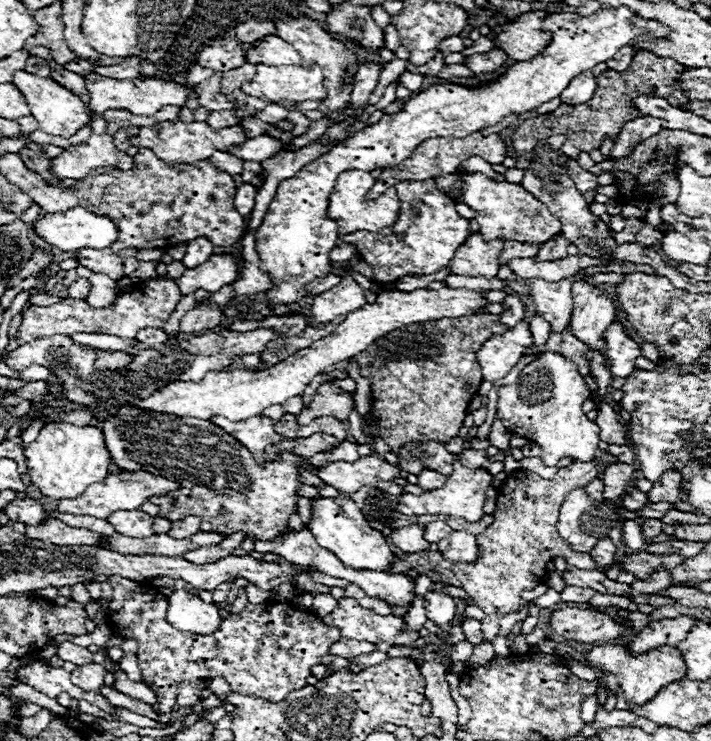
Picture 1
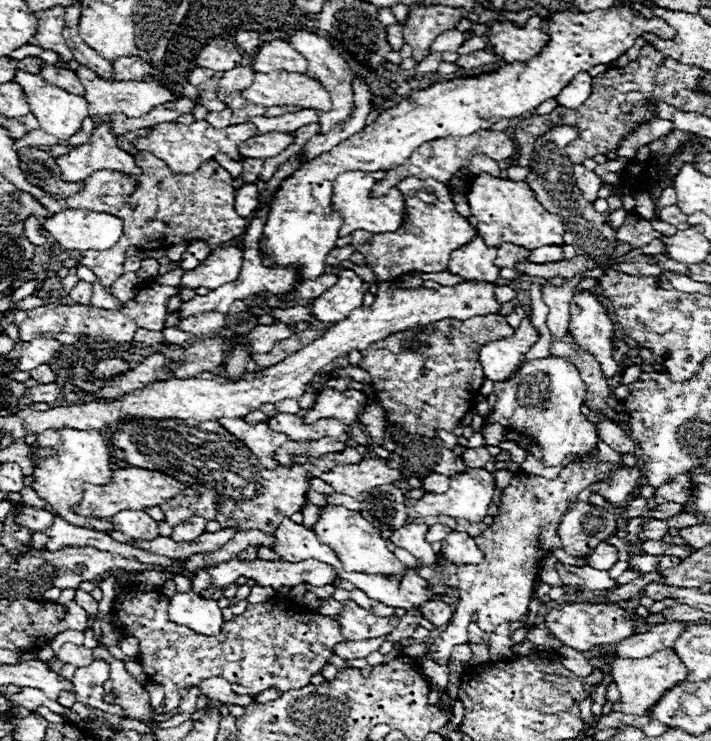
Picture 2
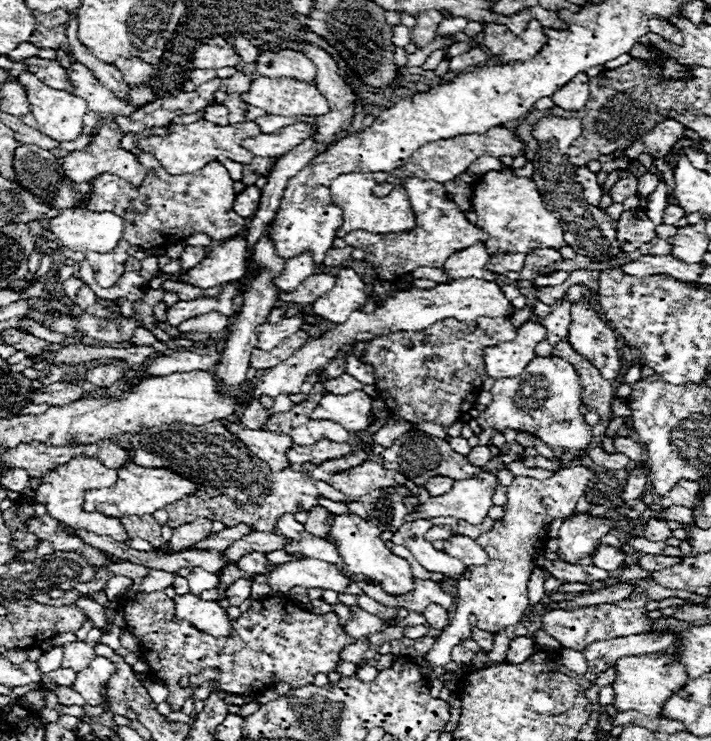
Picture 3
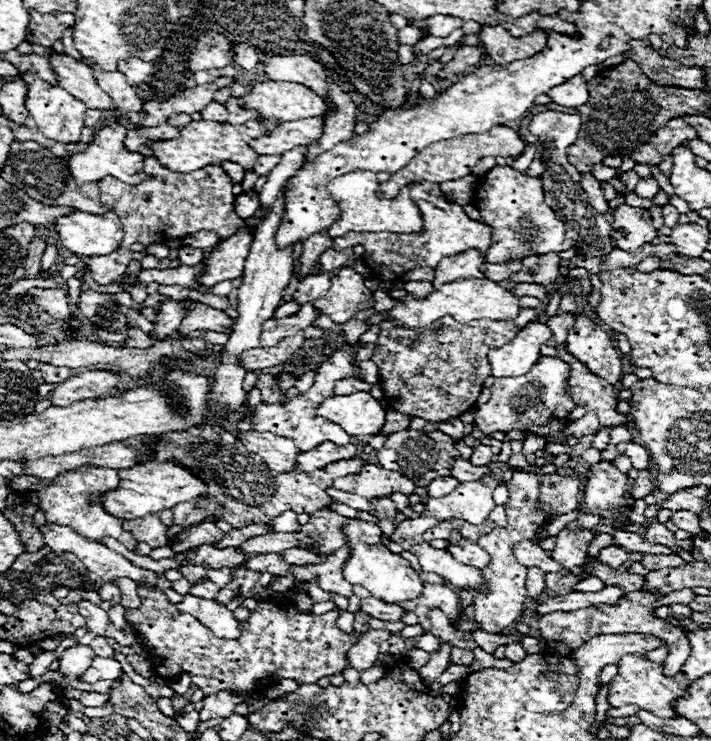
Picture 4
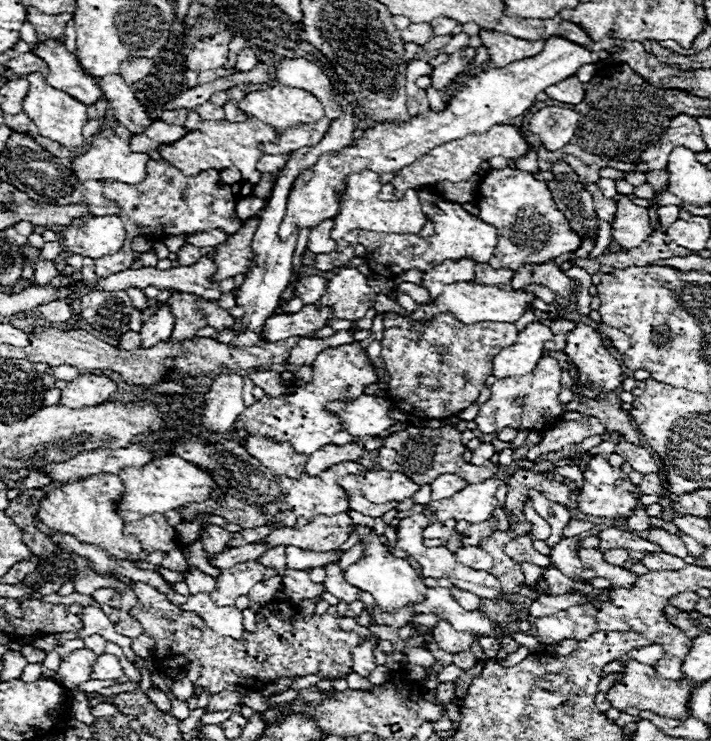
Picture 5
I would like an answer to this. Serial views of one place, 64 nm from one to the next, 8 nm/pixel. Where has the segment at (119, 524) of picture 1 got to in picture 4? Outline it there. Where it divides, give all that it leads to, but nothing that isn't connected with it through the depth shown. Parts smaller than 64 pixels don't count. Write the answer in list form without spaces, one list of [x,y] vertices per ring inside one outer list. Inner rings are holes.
[[[154,514],[154,516],[144,516],[142,520],[124,520],[124,528],[126,528],[126,532],[130,532],[138,542],[146,542],[146,544],[150,544],[152,548],[170,546],[170,542],[166,540],[166,530],[168,530],[168,526],[164,526],[156,514]]]

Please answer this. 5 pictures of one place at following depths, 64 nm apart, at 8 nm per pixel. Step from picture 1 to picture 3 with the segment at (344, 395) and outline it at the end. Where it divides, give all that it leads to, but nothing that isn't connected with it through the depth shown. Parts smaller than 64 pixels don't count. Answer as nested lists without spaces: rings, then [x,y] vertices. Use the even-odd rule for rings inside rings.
[[[354,390],[346,396],[324,394],[318,406],[312,412],[314,420],[334,420],[342,424],[348,432],[356,434],[370,426],[372,420],[372,398],[362,392]]]

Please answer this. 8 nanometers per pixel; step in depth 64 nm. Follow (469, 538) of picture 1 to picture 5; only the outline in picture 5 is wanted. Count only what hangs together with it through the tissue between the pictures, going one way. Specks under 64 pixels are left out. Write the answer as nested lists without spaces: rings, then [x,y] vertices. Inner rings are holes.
[[[460,546],[456,552],[454,552],[456,560],[474,568],[474,570],[490,570],[494,566],[492,562],[492,556],[486,554],[482,548],[478,546]]]

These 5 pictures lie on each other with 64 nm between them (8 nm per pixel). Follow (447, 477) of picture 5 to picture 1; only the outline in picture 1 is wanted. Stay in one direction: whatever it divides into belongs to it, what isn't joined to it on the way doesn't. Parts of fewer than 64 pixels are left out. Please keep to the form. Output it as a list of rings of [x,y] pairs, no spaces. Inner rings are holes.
[[[424,468],[420,474],[418,474],[418,486],[424,488],[424,490],[432,490],[432,488],[442,488],[446,482],[446,476],[436,472],[436,470],[430,470],[430,468]]]

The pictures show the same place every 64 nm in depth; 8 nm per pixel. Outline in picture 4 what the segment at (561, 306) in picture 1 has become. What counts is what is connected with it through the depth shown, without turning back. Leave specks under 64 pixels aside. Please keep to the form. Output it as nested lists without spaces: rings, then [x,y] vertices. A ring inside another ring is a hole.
[[[570,312],[556,314],[546,322],[546,326],[552,328],[552,338],[546,341],[546,345],[553,347],[566,345],[566,334],[574,326],[574,316]]]

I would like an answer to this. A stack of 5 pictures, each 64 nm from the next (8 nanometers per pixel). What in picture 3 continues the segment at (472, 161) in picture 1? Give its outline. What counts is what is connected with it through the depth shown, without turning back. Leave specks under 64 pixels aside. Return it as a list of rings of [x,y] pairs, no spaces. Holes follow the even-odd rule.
[[[481,156],[471,164],[469,169],[476,175],[483,175],[489,171],[499,171],[503,168],[504,166],[498,158]]]

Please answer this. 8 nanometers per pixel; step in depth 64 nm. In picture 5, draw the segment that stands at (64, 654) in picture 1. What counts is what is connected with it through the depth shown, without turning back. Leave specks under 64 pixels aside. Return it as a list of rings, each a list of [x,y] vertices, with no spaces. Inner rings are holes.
[[[80,648],[80,650],[74,650],[70,652],[58,672],[56,672],[56,680],[68,688],[68,690],[76,690],[78,684],[90,680],[90,672],[92,672],[92,662],[96,660],[96,654],[88,648]]]

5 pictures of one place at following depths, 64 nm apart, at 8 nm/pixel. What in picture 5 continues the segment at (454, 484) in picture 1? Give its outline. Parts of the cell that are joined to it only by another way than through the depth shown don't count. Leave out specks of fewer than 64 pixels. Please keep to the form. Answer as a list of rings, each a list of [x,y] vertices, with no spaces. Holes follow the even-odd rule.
[[[488,478],[478,484],[468,484],[462,488],[462,492],[456,492],[450,498],[444,500],[432,500],[428,504],[428,510],[436,516],[436,520],[444,522],[448,518],[454,520],[466,520],[470,524],[480,524],[488,520],[498,506],[498,500],[494,498],[498,486],[502,480]]]

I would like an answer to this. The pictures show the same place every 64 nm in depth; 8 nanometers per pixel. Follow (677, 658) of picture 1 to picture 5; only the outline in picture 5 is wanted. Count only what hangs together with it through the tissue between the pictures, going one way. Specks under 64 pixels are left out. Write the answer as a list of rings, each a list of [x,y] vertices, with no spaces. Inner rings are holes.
[[[632,658],[624,662],[624,670],[618,674],[618,684],[614,684],[610,692],[606,692],[606,700],[612,704],[612,708],[622,710],[626,706],[636,706],[638,710],[650,710],[658,716],[676,720],[684,720],[688,716],[686,710],[688,696],[690,696],[690,686],[686,684],[686,680],[662,680],[656,676],[654,666],[636,662]]]

